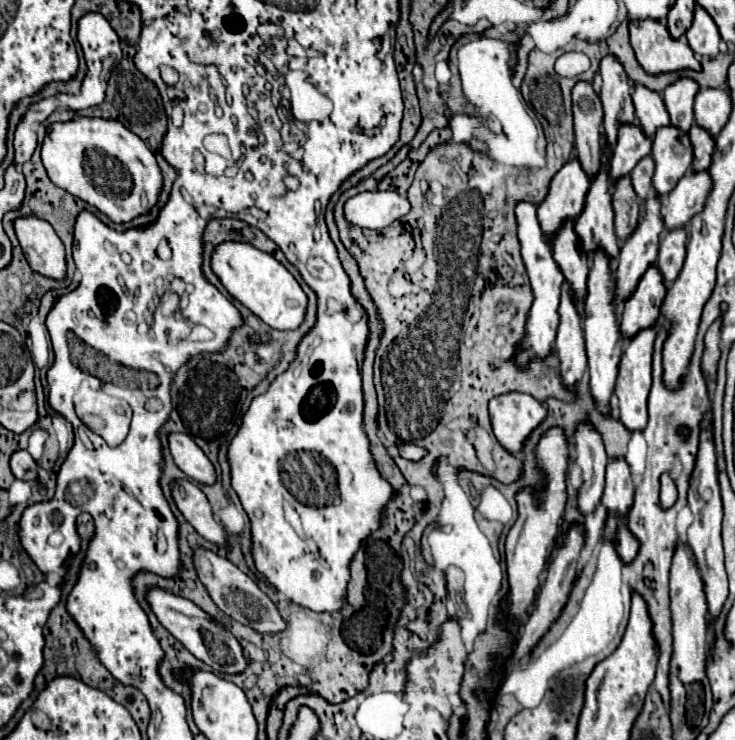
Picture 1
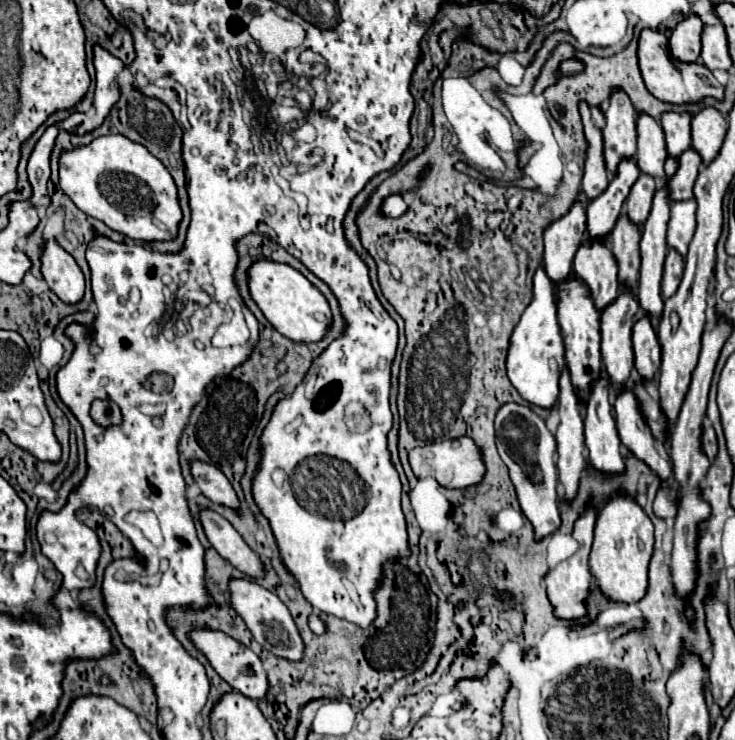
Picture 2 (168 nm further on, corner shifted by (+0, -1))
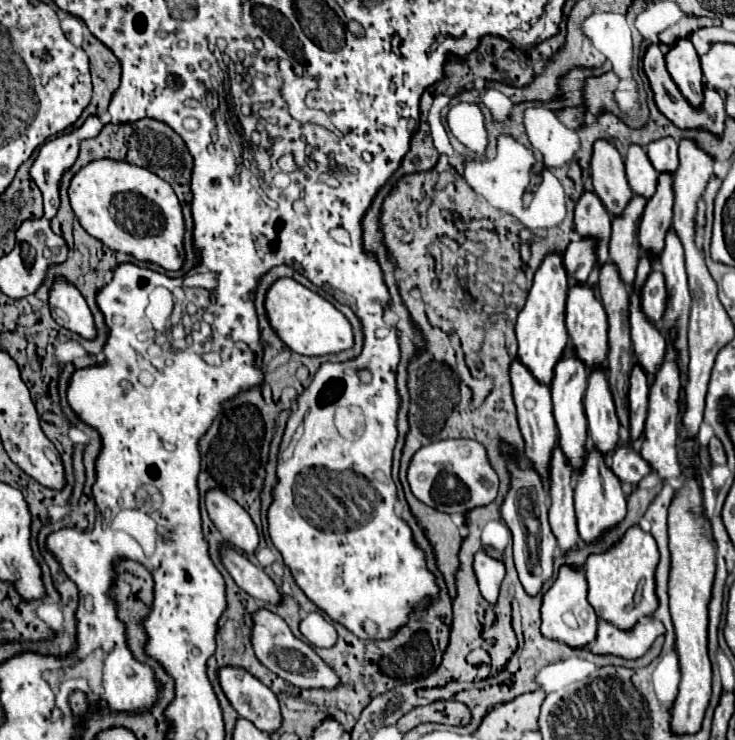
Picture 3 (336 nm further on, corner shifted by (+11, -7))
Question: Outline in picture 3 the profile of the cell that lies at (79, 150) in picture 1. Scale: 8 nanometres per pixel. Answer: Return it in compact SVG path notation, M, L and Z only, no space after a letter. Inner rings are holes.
M95 160L81 168L69 188L71 208L79 224L107 248L125 252L141 262L153 262L177 272L185 260L185 220L173 188L145 168L115 160Z

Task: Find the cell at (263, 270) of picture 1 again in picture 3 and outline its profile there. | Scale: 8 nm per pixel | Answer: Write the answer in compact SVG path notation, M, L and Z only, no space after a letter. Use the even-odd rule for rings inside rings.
M281 278L277 280L265 300L267 316L279 338L297 354L305 356L325 356L325 354L337 354L343 350L353 348L355 338L353 338L353 328L349 320L325 298L319 294L311 292L303 284L291 280L291 278Z

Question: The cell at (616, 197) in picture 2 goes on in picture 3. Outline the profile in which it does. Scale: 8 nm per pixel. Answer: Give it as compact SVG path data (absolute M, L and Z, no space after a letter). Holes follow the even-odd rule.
M581 238L571 242L563 256L563 264L571 284L585 284L595 268L595 240Z

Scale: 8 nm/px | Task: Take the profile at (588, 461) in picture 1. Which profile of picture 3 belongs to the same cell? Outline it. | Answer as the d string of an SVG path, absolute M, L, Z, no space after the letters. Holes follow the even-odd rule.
M563 566L559 570L553 586L543 594L541 606L541 634L549 640L559 640L571 648L585 648L597 636L597 614L593 606L587 602L587 580L583 570L575 570L571 566Z

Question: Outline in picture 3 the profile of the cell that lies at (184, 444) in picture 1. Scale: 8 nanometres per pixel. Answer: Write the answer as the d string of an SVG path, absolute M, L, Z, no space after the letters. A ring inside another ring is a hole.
M209 490L205 504L213 524L225 540L247 554L253 554L257 550L259 532L245 508L241 508L231 496L225 496L225 492L221 490Z

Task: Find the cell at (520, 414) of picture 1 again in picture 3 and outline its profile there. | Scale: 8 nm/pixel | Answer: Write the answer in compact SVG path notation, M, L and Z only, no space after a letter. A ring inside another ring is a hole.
M513 458L509 462L511 470L511 488L503 500L501 516L507 528L513 534L513 558L519 580L529 596L537 596L543 584L553 576L553 558L555 558L555 536L547 522L547 490L543 480L533 468L521 468L521 460Z

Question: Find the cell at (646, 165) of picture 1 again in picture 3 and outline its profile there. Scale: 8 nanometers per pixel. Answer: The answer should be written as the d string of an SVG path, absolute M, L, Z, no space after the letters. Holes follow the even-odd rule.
M633 196L625 212L613 218L611 224L611 242L609 242L609 258L617 266L621 280L625 286L633 286L637 276L637 256L641 256L641 246L637 240L637 228L641 224L641 216L645 210L645 198Z

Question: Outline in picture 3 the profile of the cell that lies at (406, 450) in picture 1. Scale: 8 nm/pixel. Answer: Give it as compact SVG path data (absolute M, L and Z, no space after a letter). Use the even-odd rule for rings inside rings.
M441 440L421 448L409 464L407 480L421 502L445 514L487 506L497 498L499 490L499 476L487 458L485 446L477 440Z

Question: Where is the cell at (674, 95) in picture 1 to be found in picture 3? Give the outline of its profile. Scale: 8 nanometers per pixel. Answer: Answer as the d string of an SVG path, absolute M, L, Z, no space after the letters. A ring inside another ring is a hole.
M661 138L657 142L651 142L645 150L657 172L675 174L679 160L677 160L677 142L673 138Z

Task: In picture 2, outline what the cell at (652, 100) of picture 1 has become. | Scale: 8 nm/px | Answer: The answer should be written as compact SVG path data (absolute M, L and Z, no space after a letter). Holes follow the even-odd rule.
M638 114L638 154L636 164L642 172L664 180L664 160L666 160L666 146L664 146L664 130L660 126L660 120Z

